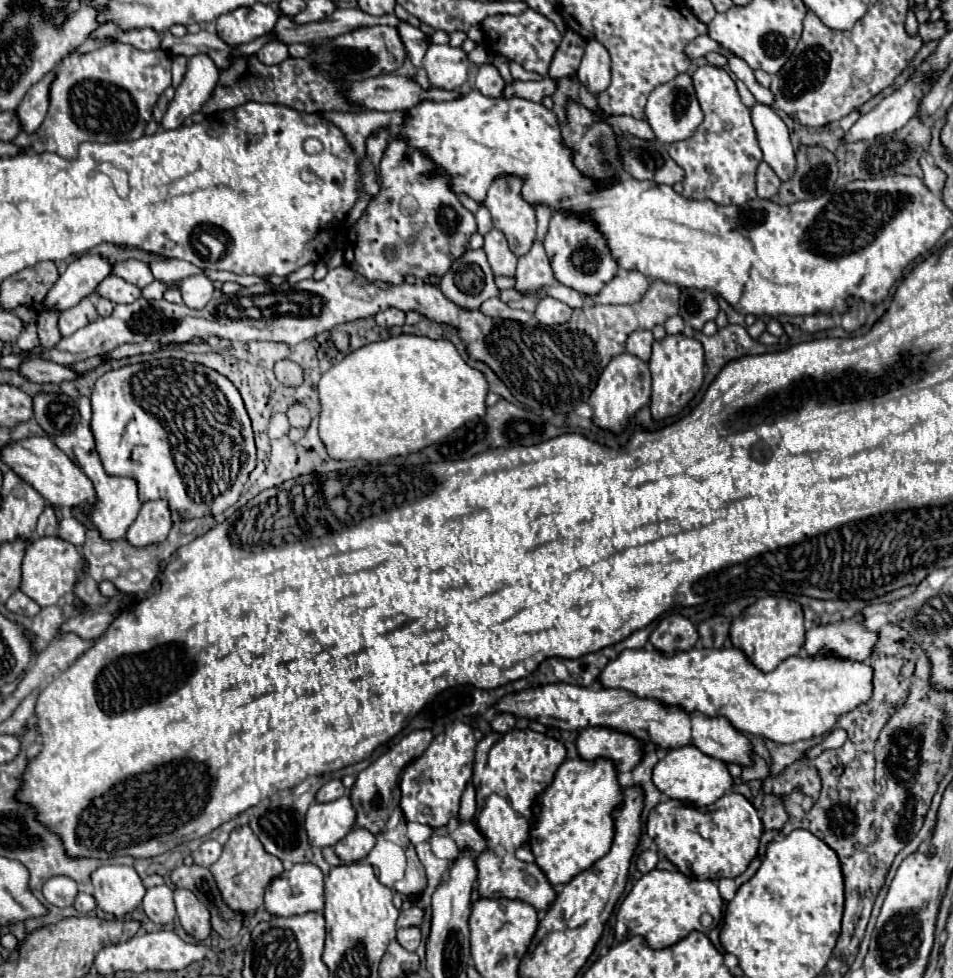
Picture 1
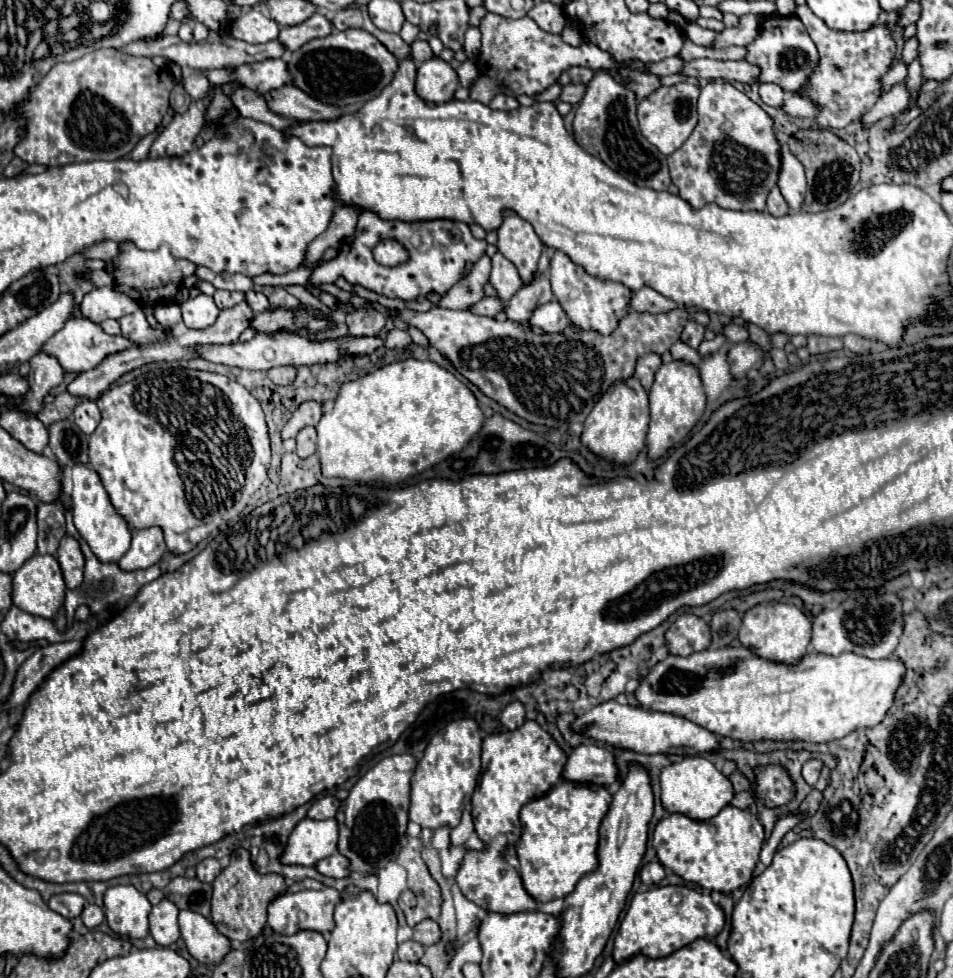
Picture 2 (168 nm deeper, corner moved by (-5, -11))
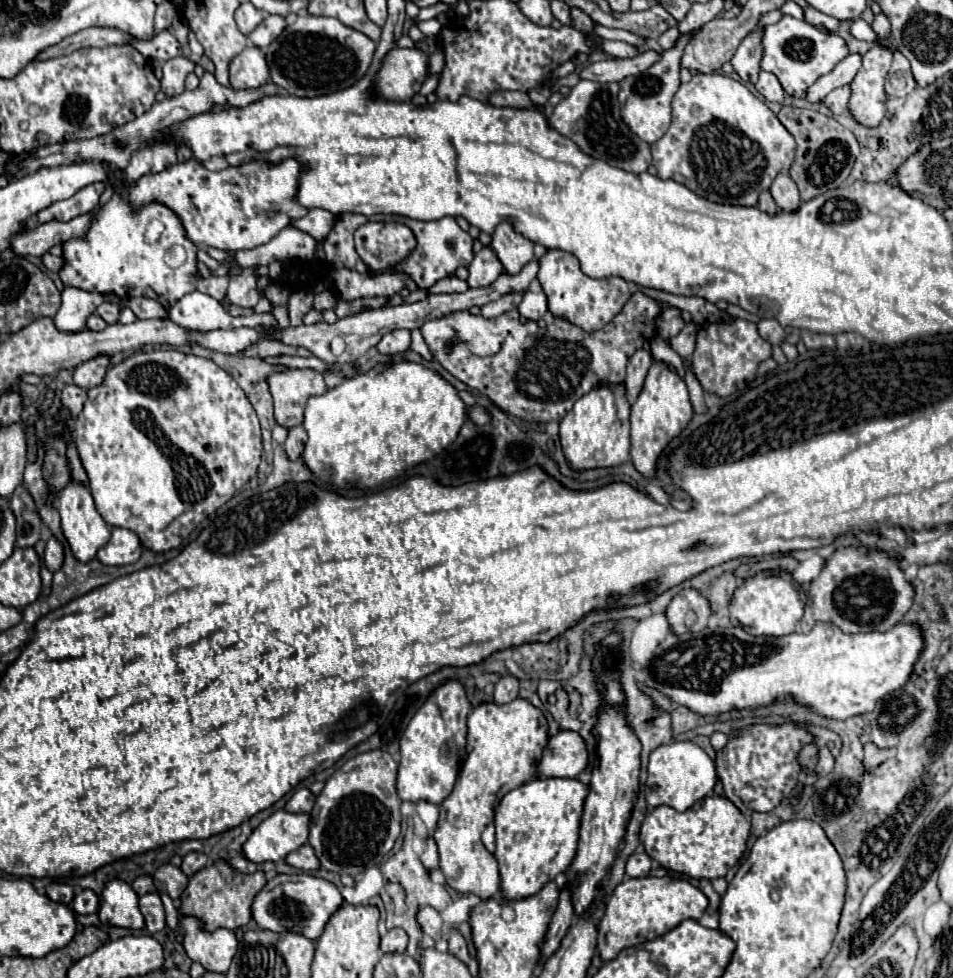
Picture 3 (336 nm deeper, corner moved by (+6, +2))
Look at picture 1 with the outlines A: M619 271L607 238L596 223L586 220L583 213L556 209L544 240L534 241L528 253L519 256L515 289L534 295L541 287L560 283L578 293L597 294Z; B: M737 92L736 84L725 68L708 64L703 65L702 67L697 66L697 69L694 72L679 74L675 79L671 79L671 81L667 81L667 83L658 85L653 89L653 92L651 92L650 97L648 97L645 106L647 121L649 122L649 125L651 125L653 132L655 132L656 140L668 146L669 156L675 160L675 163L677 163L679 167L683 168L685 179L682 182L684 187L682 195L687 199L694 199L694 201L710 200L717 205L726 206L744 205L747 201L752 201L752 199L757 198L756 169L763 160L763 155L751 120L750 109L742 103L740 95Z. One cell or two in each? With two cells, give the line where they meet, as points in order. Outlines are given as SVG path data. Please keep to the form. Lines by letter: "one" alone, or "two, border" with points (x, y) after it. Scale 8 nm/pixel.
A: two, border (542, 241), (546, 257), (557, 282)
B: two, border (690, 73), (703, 120), (691, 136), (667, 145)

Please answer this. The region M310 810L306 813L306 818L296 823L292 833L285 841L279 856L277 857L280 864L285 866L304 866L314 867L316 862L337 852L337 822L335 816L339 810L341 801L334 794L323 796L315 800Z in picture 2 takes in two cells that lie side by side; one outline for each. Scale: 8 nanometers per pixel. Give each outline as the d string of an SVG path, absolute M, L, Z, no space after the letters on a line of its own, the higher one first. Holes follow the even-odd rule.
M334 794L323 796L315 800L306 816L311 820L327 820L327 818L335 818L341 801Z
M303 818L292 829L277 859L285 866L314 867L317 861L337 852L337 837L335 818Z

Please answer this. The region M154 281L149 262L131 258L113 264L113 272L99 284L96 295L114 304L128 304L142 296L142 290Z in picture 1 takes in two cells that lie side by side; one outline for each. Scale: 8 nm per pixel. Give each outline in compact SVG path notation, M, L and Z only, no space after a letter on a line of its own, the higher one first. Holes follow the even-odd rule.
M135 258L115 262L112 274L125 279L132 285L137 285L142 290L154 281L149 262Z
M115 274L107 277L99 284L96 295L106 297L114 304L128 304L137 301L142 296L142 289L117 277Z

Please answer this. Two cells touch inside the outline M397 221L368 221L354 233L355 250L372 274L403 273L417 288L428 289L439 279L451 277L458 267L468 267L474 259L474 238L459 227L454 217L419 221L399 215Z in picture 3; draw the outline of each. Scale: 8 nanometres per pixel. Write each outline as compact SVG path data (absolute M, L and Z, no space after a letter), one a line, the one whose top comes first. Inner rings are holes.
M397 216L397 221L409 227L415 234L417 245L414 252L410 253L403 261L396 263L390 272L403 273L407 275L417 288L428 289L439 279L451 277L458 267L468 267L474 259L474 238L470 233L463 231L454 217L443 217L434 221L419 221L409 217Z
M368 221L354 233L354 245L372 274L390 271L396 263L414 252L415 234L395 221Z

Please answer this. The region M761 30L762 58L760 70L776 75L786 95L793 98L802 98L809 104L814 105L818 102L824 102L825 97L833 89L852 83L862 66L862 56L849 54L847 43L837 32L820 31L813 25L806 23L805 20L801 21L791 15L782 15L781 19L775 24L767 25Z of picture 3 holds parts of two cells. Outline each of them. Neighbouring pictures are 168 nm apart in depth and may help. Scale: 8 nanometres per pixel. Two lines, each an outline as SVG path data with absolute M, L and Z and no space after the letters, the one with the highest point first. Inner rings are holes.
M782 15L775 24L761 29L762 58L760 70L773 73L783 86L785 94L793 98L805 98L806 89L819 77L830 73L837 63L849 54L847 43L839 34L820 31L791 15Z
M847 54L845 59L837 63L830 73L822 75L813 85L810 85L810 87L806 89L804 100L812 105L818 102L824 102L825 97L827 97L833 89L852 83L861 66L861 55Z

